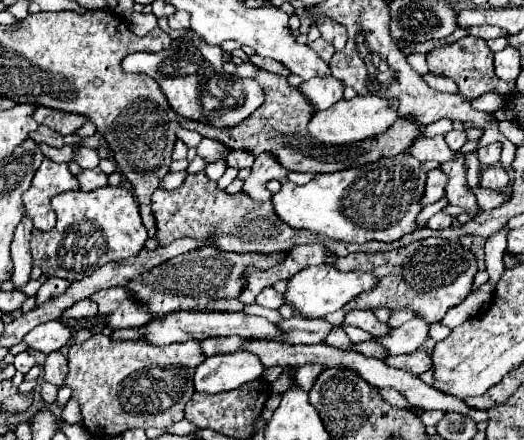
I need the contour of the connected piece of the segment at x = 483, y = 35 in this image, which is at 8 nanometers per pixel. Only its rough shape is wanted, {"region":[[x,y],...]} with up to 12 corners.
{"region":[[471,27],[467,35],[485,39],[507,37],[503,29],[489,27]]}

